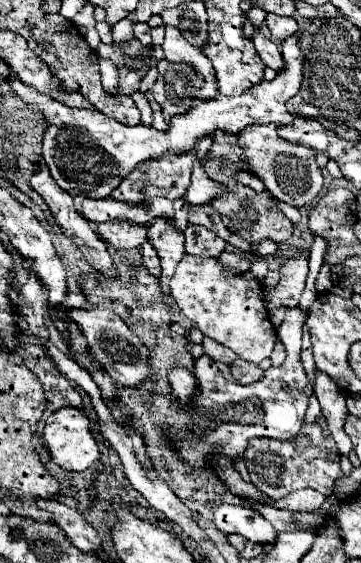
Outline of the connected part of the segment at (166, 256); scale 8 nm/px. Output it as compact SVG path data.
M160 218L148 222L148 242L154 246L160 258L160 288L164 296L170 296L170 278L176 272L178 262L184 256L184 234L174 228L172 222L160 222Z

